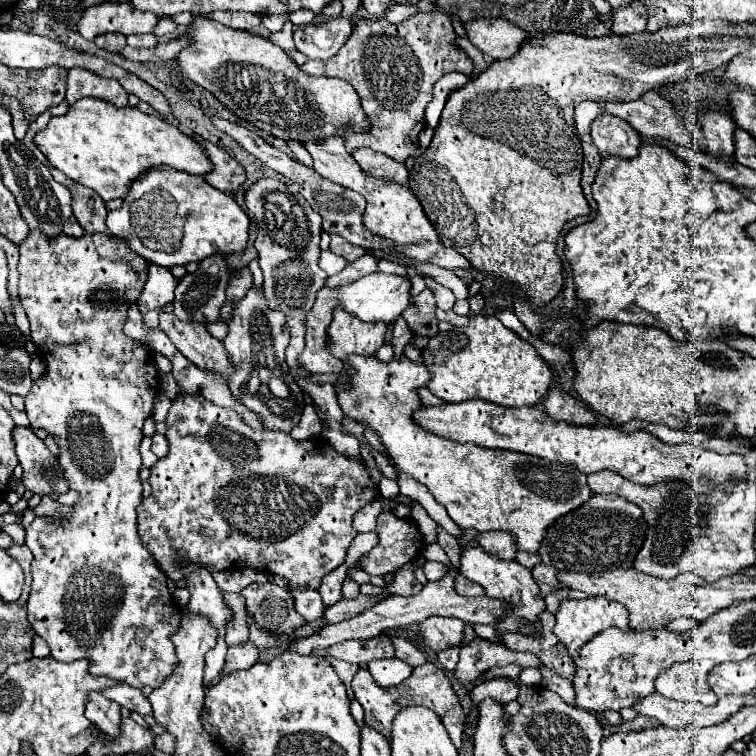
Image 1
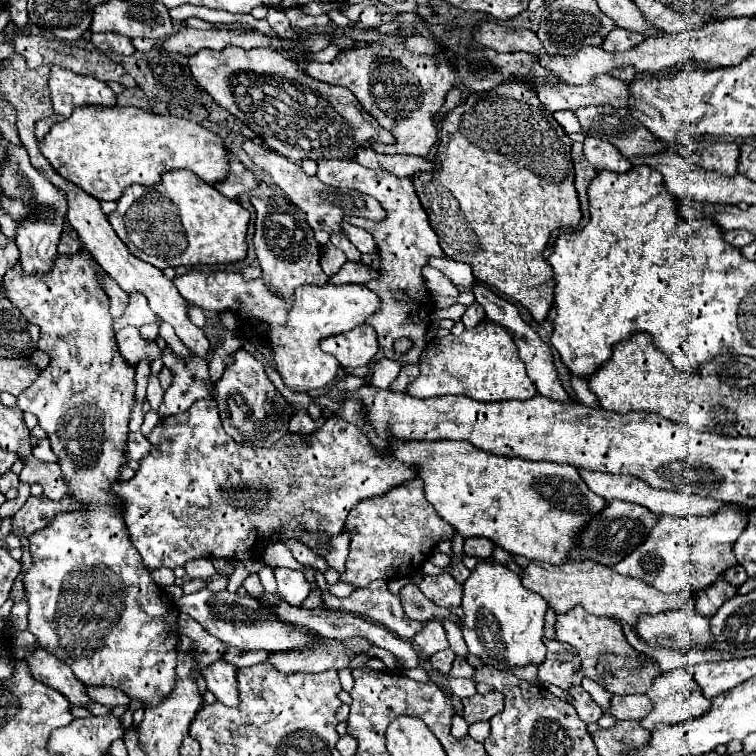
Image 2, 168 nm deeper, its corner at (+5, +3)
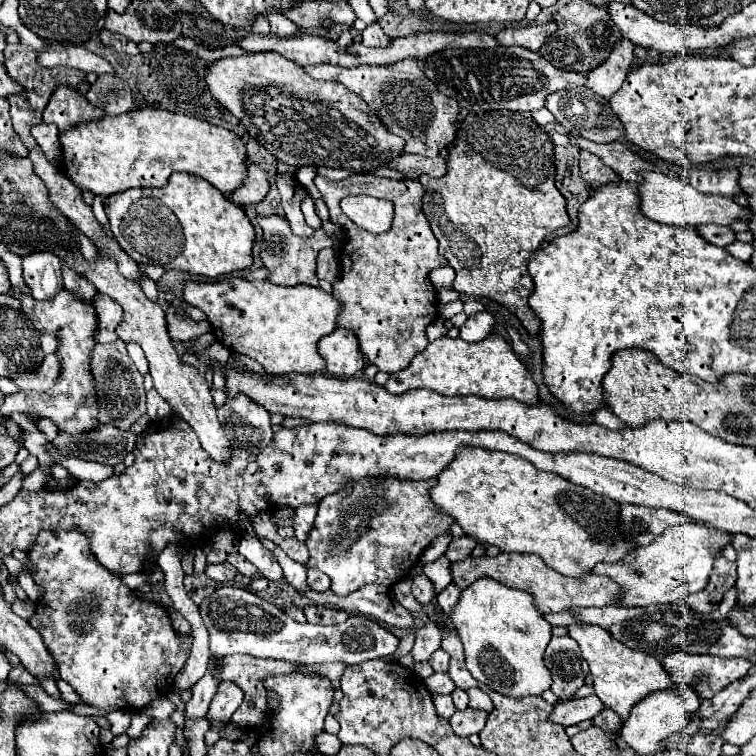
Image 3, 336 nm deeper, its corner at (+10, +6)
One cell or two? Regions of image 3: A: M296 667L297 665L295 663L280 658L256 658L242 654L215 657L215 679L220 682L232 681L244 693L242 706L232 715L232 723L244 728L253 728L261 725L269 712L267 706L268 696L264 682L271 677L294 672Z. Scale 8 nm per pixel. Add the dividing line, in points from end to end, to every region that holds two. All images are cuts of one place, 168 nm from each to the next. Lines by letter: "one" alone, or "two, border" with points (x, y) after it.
A: one

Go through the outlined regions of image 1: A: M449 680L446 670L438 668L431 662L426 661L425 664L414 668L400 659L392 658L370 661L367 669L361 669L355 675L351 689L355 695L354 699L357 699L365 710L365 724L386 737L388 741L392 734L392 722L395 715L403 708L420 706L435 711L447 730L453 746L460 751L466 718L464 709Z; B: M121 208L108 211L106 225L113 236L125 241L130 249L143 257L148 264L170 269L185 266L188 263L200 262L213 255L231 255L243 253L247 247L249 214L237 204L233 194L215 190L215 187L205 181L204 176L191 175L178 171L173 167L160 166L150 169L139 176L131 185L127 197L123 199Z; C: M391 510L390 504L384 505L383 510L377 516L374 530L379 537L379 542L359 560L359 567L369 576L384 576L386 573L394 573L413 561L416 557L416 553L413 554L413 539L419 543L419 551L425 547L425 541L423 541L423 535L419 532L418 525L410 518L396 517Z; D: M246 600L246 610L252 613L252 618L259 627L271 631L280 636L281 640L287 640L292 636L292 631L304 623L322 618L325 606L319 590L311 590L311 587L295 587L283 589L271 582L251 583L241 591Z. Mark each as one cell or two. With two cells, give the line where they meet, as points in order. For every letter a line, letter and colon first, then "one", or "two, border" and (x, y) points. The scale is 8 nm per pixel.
A: two, border (413, 667), (410, 675), (405, 680), (393, 686), (381, 686), (372, 678), (367, 668)
B: one
C: one
D: two, border (289, 589), (288, 593), (292, 598), (293, 607), (307, 621)

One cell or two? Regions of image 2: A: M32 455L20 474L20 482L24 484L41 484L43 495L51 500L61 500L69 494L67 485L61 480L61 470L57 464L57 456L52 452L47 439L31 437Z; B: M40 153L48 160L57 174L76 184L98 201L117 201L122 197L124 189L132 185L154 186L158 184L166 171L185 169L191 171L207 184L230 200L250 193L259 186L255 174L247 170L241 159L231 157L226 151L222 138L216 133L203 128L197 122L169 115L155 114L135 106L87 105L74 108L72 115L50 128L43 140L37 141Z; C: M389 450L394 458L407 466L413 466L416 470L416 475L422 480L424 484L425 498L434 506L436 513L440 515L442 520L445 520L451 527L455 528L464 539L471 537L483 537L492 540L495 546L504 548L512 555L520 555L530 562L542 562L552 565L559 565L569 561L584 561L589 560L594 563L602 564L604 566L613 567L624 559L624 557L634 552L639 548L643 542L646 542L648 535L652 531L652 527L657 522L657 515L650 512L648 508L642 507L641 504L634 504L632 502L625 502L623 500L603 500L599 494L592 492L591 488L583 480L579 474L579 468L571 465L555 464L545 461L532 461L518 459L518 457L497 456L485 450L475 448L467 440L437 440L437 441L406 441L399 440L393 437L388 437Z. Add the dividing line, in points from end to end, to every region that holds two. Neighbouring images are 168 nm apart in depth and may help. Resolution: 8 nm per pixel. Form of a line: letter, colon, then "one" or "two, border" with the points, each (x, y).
A: two, border (32, 455), (38, 459), (56, 463)
B: two, border (230, 156), (225, 176), (218, 179), (214, 184)
C: two, border (606, 500), (603, 506), (574, 536), (573, 545), (566, 553), (569, 560)

